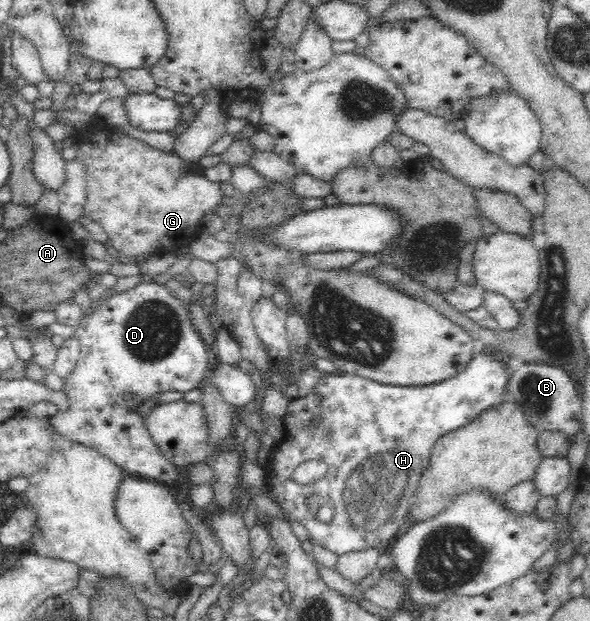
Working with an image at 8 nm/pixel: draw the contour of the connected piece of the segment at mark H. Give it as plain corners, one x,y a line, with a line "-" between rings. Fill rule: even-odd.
485,347
480,353
473,354
472,361
460,374
425,386
400,387
349,373
322,373
311,394
294,398
289,403
282,420
286,433
283,440
276,444
273,454
270,454
265,470
269,474
267,484
275,492
280,508
302,524
317,545
337,556
366,548
384,550
391,544
391,538
397,536
399,526
405,522
421,475
429,467
437,439
504,402
502,395
512,371
499,354
499,350
-
309,460
324,462
327,465
325,476
311,484
296,483
291,479
291,474
302,462
-
313,492
323,498
316,514
309,512
306,503

